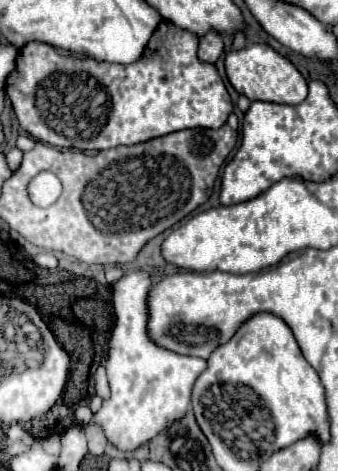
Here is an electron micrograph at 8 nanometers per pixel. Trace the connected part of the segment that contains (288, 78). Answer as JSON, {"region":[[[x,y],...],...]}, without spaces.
{"region":[[[247,45],[239,51],[231,51],[225,57],[225,71],[229,83],[235,87],[237,93],[245,95],[251,101],[271,101],[283,105],[299,105],[307,97],[307,81],[295,69],[291,61],[283,55],[273,51],[269,45]]]}

